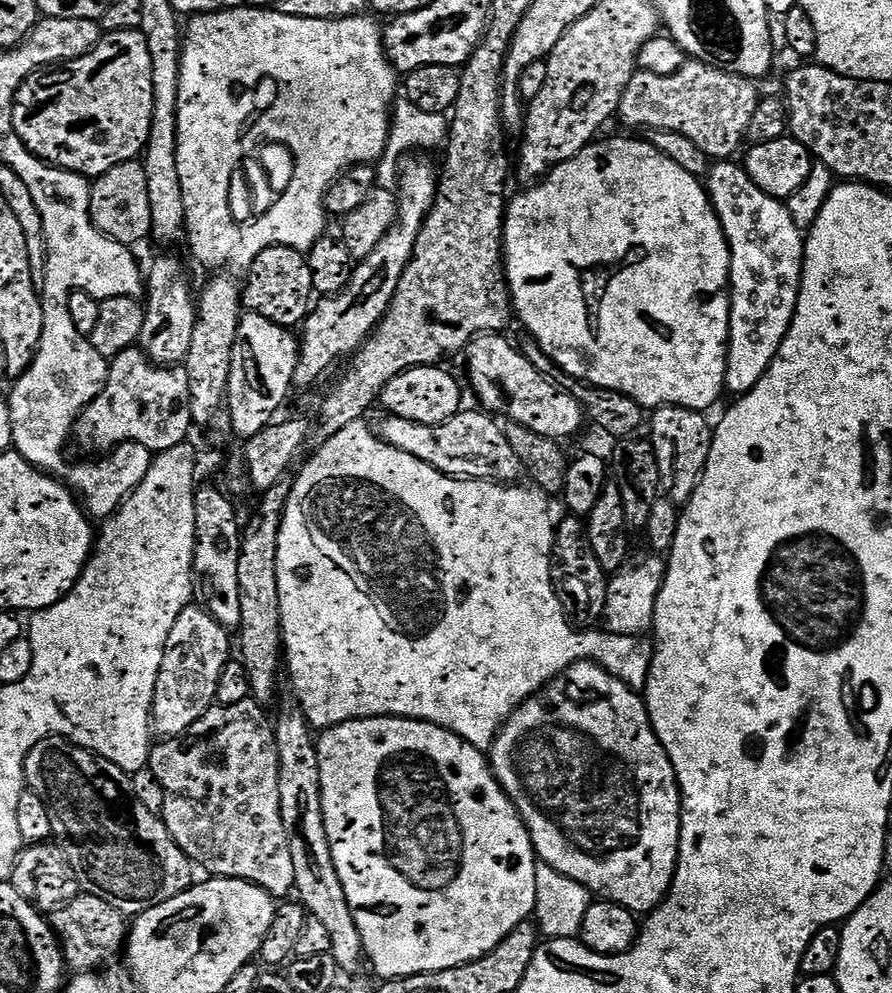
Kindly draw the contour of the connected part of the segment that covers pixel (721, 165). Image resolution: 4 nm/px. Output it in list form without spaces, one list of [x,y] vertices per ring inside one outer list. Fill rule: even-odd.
[[[716,162],[706,179],[706,191],[712,209],[718,214],[730,250],[730,330],[726,368],[768,368],[780,354],[780,347],[792,325],[800,293],[800,269],[804,266],[805,233],[781,201],[762,193],[736,162]]]

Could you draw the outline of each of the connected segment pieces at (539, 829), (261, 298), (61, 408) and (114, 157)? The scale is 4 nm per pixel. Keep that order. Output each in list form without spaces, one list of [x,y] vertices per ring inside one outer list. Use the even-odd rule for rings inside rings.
[[[599,663],[571,664],[565,672],[560,673],[555,680],[549,680],[545,687],[520,705],[504,721],[490,744],[490,749],[492,748],[490,767],[492,773],[496,775],[496,781],[508,793],[509,800],[516,805],[516,811],[527,824],[528,832],[532,835],[532,847],[536,849],[537,857],[553,873],[561,872],[562,875],[569,876],[567,879],[571,883],[588,888],[591,893],[605,901],[621,904],[633,914],[641,914],[640,912],[648,914],[653,908],[657,908],[661,900],[668,895],[672,876],[676,873],[680,849],[680,786],[676,783],[676,776],[672,772],[672,764],[669,760],[652,760],[652,764],[636,764],[632,772],[624,772],[624,724],[616,724],[612,716],[600,716],[600,720],[596,720],[596,712],[612,712],[612,708],[596,708],[596,700],[632,700],[634,695],[636,692],[632,688],[601,667]]]
[[[282,246],[266,249],[255,258],[245,277],[241,291],[241,307],[245,311],[258,313],[267,321],[287,328],[297,327],[307,319],[314,286],[308,261],[301,253]]]
[[[60,281],[41,283],[38,295],[43,308],[38,349],[31,365],[12,384],[12,393],[6,397],[12,423],[12,444],[29,464],[47,470],[67,485],[93,517],[107,518],[119,512],[120,505],[139,486],[142,478],[146,478],[149,461],[140,457],[142,449],[139,444],[119,445],[105,455],[108,457],[101,464],[92,464],[89,468],[80,464],[72,464],[68,468],[67,462],[60,457],[81,412],[108,381],[108,364],[104,363],[102,356],[91,352],[85,337],[83,340],[76,332],[65,311],[68,294],[62,290]]]
[[[139,30],[113,32],[105,35],[84,56],[45,72],[32,73],[26,87],[19,93],[18,104],[19,107],[21,104],[24,108],[32,108],[32,113],[25,120],[15,121],[16,137],[29,152],[51,167],[95,178],[114,170],[114,166],[122,162],[137,159],[148,147],[154,114],[152,59],[144,33]]]

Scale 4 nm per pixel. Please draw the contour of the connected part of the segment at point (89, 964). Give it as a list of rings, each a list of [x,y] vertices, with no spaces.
[[[88,893],[79,895],[49,916],[48,923],[60,941],[67,967],[76,972],[95,971],[102,960],[112,957],[119,948],[121,951],[127,939],[128,922],[120,910],[104,899]]]

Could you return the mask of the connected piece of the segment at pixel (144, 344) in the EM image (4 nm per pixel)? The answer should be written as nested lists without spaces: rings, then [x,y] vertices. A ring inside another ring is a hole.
[[[170,256],[160,257],[146,272],[146,307],[142,334],[138,347],[148,359],[157,366],[180,366],[190,354],[190,342],[194,338],[196,325],[196,308],[194,307],[194,292],[188,289],[181,273],[178,261]]]

